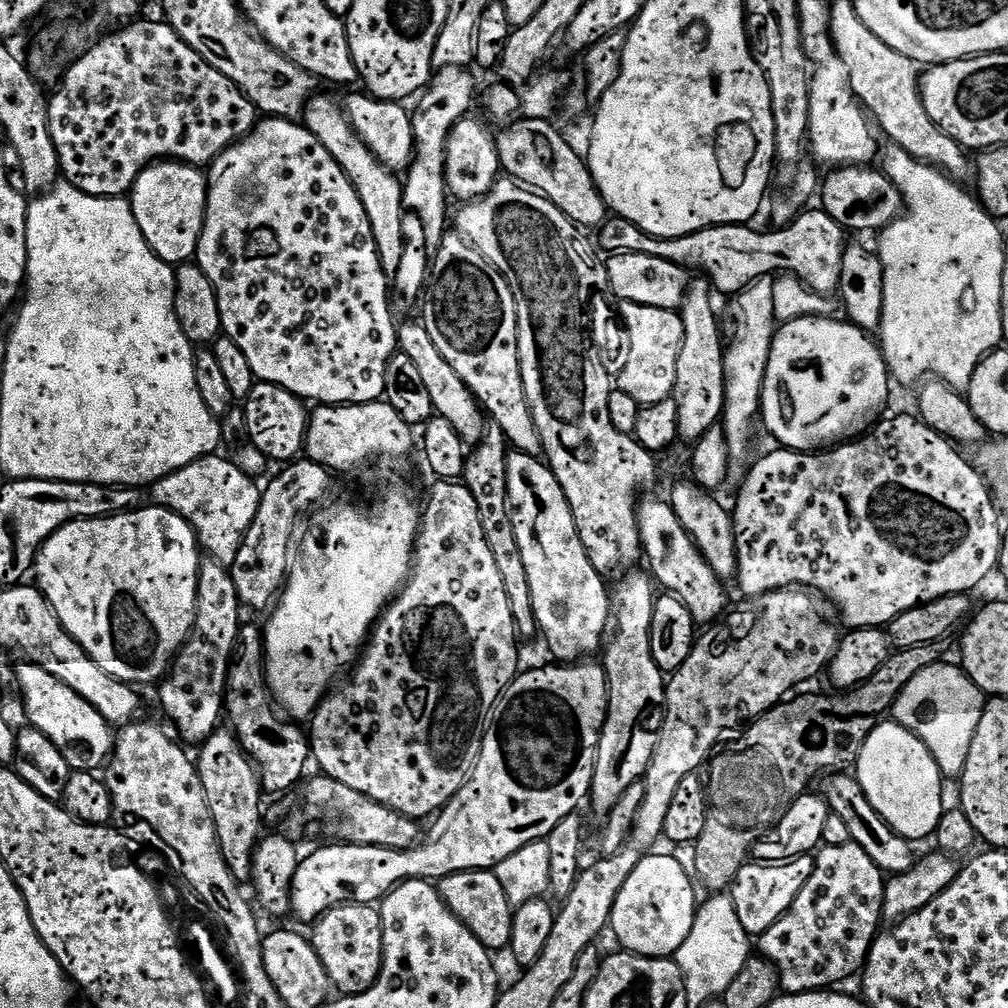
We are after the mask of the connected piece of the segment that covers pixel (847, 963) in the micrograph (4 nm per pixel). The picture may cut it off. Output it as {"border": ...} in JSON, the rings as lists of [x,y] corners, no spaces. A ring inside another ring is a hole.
{"border":[[[849,842],[842,846],[829,844],[821,847],[815,853],[810,878],[806,886],[802,886],[798,898],[794,898],[792,908],[764,932],[763,955],[771,958],[777,969],[783,970],[791,966],[792,951],[796,948],[796,992],[828,990],[833,987],[831,984],[840,984],[855,972],[857,975],[863,969],[868,951],[872,949],[872,941],[878,935],[876,926],[882,922],[885,883],[885,873],[872,861],[870,854],[856,844]]]}

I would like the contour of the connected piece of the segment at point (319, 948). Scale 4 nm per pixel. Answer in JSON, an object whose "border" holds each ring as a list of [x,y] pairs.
{"border":[[[342,904],[321,914],[311,925],[312,949],[324,967],[329,985],[337,988],[341,997],[357,996],[376,983],[380,961],[384,958],[384,931],[380,929],[380,913],[363,904]]]}

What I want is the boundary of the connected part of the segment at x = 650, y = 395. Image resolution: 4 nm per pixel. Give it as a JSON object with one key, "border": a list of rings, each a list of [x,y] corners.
{"border":[[[602,298],[592,302],[595,313],[592,326],[596,332],[594,340],[602,354],[600,364],[611,383],[620,383],[619,390],[645,407],[667,401],[674,393],[676,382],[676,358],[681,350],[685,326],[683,317],[677,312],[661,307],[646,308],[640,305],[627,307],[622,321],[612,318],[612,310]]]}

